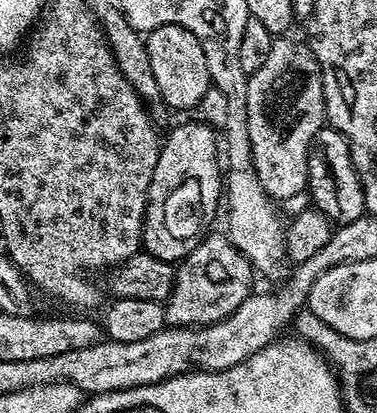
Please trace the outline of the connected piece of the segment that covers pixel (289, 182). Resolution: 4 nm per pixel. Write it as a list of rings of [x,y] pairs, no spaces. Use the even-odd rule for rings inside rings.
[[[279,36],[272,43],[272,52],[264,62],[260,71],[249,74],[248,89],[244,100],[248,107],[248,139],[252,139],[252,159],[254,170],[260,179],[260,187],[275,202],[290,201],[307,192],[310,176],[308,175],[308,159],[310,145],[314,137],[327,124],[326,104],[322,90],[322,68],[311,53],[309,44],[293,41],[293,36]]]

